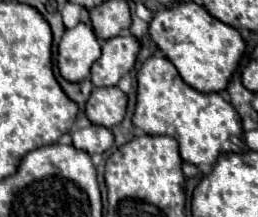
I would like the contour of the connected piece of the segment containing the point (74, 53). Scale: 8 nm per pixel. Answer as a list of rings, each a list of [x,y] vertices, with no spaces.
[[[77,24],[65,30],[59,42],[57,70],[67,82],[83,82],[89,76],[89,68],[101,56],[101,44],[91,26]]]

